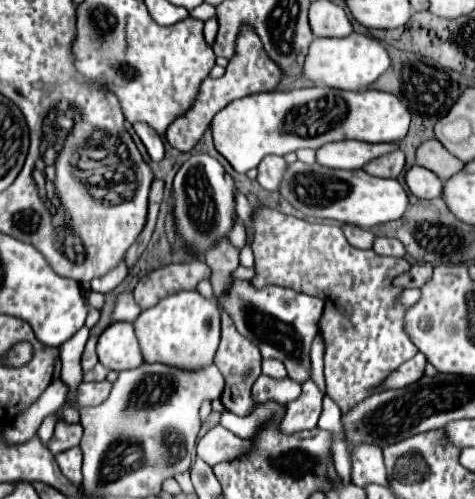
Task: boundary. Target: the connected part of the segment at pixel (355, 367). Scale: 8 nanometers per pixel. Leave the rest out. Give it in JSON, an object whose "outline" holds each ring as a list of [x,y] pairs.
{"outline":[[[282,200],[282,202],[286,202],[292,210],[290,210],[290,212],[282,212],[282,210],[272,209],[268,206],[258,206],[258,208],[252,210],[252,226],[246,228],[246,234],[248,234],[248,232],[252,234],[252,244],[250,244],[250,248],[252,248],[254,260],[256,260],[256,276],[250,280],[250,284],[254,284],[254,288],[264,288],[264,286],[270,286],[270,284],[282,286],[282,288],[292,288],[292,290],[296,290],[296,292],[304,292],[304,294],[310,294],[310,296],[318,296],[318,298],[324,302],[324,310],[322,310],[320,324],[318,324],[318,336],[320,336],[322,342],[324,342],[324,378],[326,378],[326,392],[328,392],[328,396],[340,406],[340,410],[346,412],[346,410],[350,410],[352,406],[356,406],[358,402],[362,402],[364,398],[368,398],[368,396],[370,396],[370,388],[374,388],[376,384],[380,384],[394,368],[398,368],[400,364],[404,364],[406,360],[410,360],[410,358],[418,352],[418,348],[416,348],[416,346],[412,344],[412,340],[406,336],[404,324],[402,324],[406,308],[400,304],[398,298],[400,298],[400,294],[402,294],[404,288],[394,288],[394,286],[392,286],[394,276],[400,276],[402,272],[408,272],[408,270],[410,270],[410,264],[408,264],[406,260],[400,260],[400,258],[378,256],[374,250],[358,250],[358,248],[354,248],[354,246],[350,246],[350,244],[346,242],[342,230],[345,224],[340,224],[340,222],[336,222],[336,220],[324,220],[324,218],[308,218],[308,216],[304,216],[304,214],[296,210],[286,200]]]}

